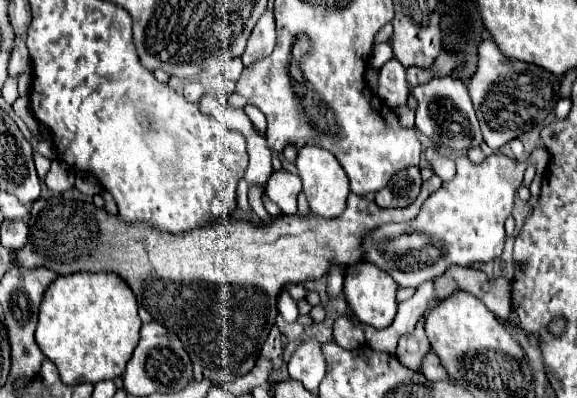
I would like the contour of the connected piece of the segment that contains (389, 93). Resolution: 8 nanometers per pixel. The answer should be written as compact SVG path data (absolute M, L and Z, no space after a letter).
M390 59L380 69L380 91L378 97L384 99L390 107L404 105L408 99L408 83L406 83L406 69L396 61Z

